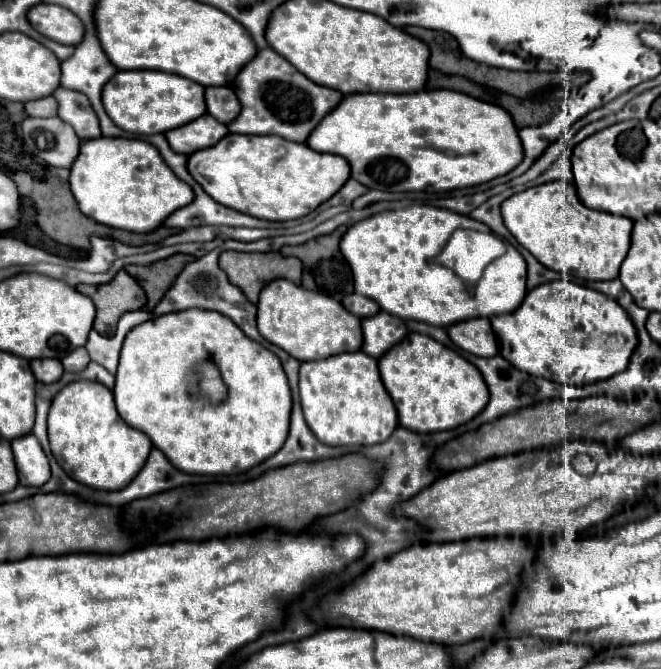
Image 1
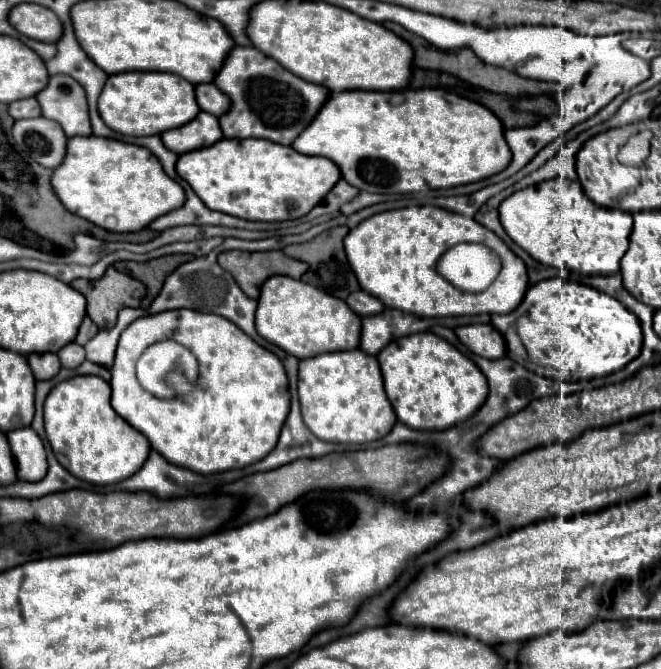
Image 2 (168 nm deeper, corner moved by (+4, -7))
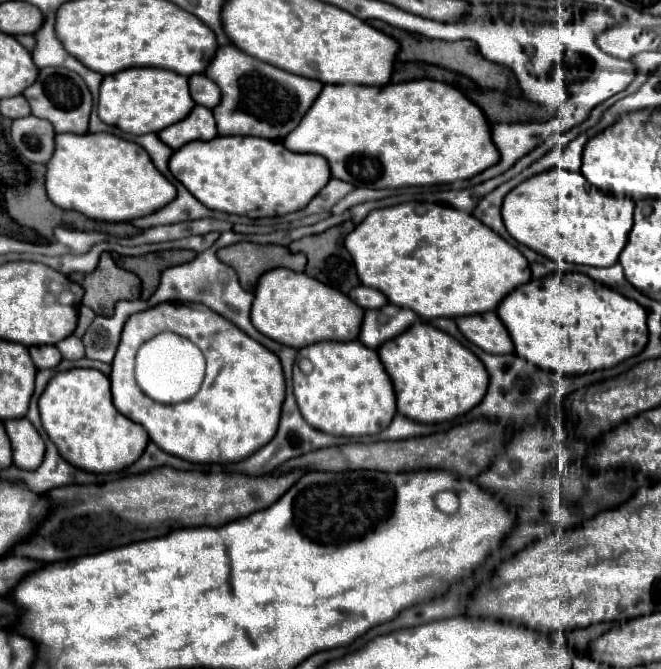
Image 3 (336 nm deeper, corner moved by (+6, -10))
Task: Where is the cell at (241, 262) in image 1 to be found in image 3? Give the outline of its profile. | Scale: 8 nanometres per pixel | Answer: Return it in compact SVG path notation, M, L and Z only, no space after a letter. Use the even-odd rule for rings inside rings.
M237 242L225 246L217 252L219 260L233 266L241 286L249 292L255 290L259 276L273 268L289 268L303 272L307 258L305 254L291 254L289 248L277 244L253 244L253 242Z

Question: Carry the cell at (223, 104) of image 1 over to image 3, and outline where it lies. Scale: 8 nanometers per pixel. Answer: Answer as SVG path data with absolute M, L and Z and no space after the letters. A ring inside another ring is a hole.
M205 74L191 76L189 78L189 88L191 88L191 98L205 108L213 108L221 100L219 86L211 78L207 78Z

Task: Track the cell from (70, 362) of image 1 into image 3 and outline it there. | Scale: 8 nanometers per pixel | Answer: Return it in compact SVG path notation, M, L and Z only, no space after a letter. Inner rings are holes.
M71 334L69 338L63 338L61 342L57 342L57 348L61 350L65 360L79 360L85 356L85 348L81 338L77 338L75 334Z

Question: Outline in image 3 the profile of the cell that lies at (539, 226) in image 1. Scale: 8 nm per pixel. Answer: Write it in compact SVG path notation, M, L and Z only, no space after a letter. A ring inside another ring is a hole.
M559 168L541 172L517 188L513 188L503 200L503 222L507 232L531 250L553 258L557 264L565 261L571 264L587 264L607 268L613 266L627 242L627 234L633 224L635 202L621 196L601 194L595 186L583 180L583 188L563 190L559 184Z

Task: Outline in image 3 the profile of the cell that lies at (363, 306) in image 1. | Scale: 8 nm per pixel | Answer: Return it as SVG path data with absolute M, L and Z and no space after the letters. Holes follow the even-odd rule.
M363 284L355 286L355 288L349 292L349 298L351 298L357 306L361 306L363 310L381 308L381 306L387 304L385 294L381 294L379 290L373 290L373 288L369 288L369 286L363 286Z

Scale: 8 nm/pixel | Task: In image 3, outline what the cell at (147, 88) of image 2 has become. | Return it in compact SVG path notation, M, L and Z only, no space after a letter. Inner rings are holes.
M127 68L103 78L97 112L105 124L117 126L127 134L149 134L183 120L193 106L185 76L163 68Z

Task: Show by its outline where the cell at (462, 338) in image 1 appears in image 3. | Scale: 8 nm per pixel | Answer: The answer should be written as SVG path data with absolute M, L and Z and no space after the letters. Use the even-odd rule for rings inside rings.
M473 314L469 318L457 318L457 326L467 340L477 344L489 354L511 354L513 340L505 330L497 314Z

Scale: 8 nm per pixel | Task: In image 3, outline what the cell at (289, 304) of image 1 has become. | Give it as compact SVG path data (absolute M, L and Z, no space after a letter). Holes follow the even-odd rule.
M277 268L265 272L259 278L251 308L251 322L261 334L299 350L321 340L355 340L361 330L363 312L365 310L361 310L347 294L339 292L337 288L319 282L305 272Z

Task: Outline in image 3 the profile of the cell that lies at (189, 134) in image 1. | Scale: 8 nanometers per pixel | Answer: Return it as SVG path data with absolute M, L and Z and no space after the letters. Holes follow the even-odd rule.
M195 106L195 110L189 112L185 120L159 132L159 138L165 144L169 144L173 150L189 144L191 140L211 140L215 136L217 136L217 128L215 128L213 112L207 110L205 106Z

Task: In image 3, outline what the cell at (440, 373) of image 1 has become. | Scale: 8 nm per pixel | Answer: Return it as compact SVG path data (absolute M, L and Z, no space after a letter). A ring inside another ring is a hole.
M429 322L409 326L405 334L381 344L377 352L393 380L397 410L415 422L435 424L463 416L477 406L477 402L481 402L489 386L489 374L483 362L459 340L451 338L447 332L441 332Z

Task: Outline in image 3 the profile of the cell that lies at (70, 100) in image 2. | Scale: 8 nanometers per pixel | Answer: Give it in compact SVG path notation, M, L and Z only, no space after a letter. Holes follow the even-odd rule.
M43 68L39 70L39 76L33 82L33 86L25 88L23 96L31 106L31 114L49 120L55 132L87 134L93 98L91 98L87 84L83 82L83 78L77 72L67 70L67 68Z

